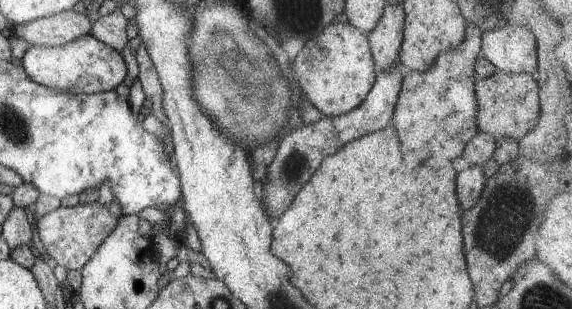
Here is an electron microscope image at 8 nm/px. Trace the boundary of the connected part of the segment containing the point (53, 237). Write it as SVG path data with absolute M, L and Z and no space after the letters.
M98 201L93 204L78 204L71 208L61 205L52 213L34 218L39 235L39 251L46 258L54 259L58 265L62 265L68 271L79 272L118 223L118 220L108 212L108 207L98 204Z

